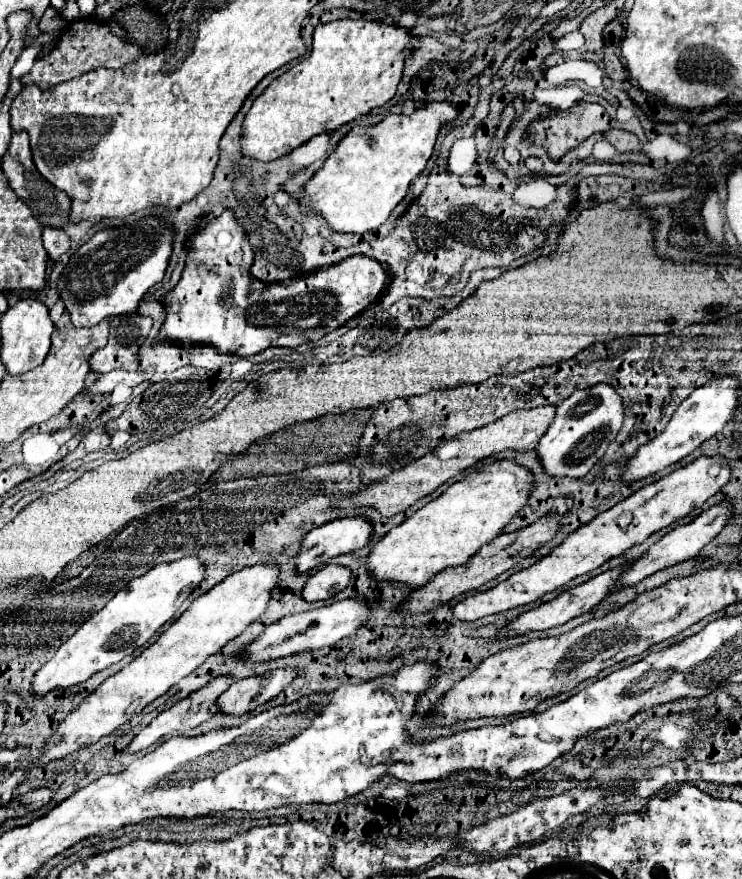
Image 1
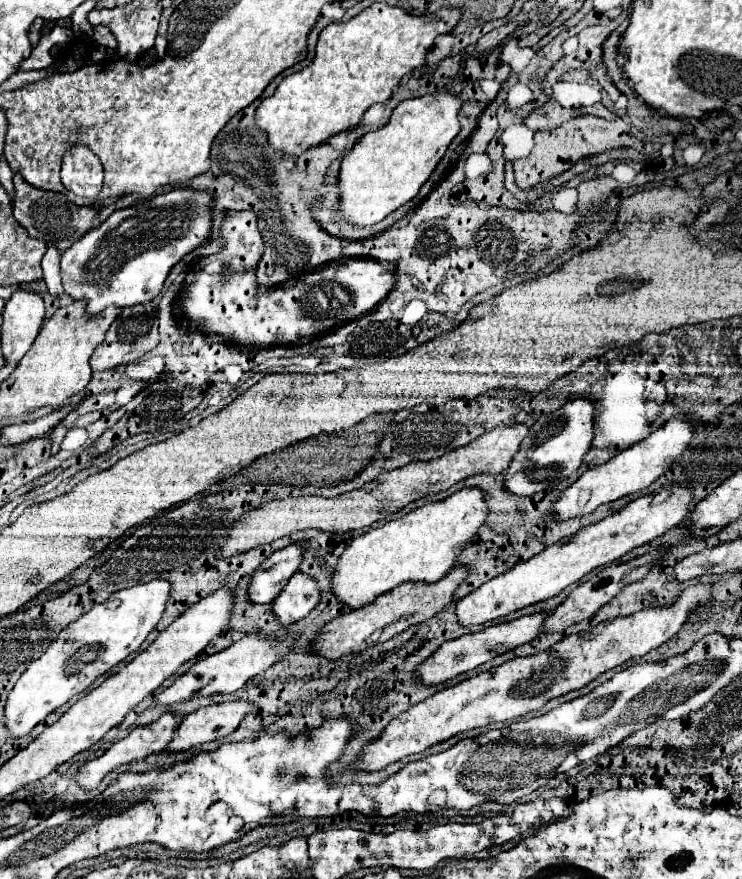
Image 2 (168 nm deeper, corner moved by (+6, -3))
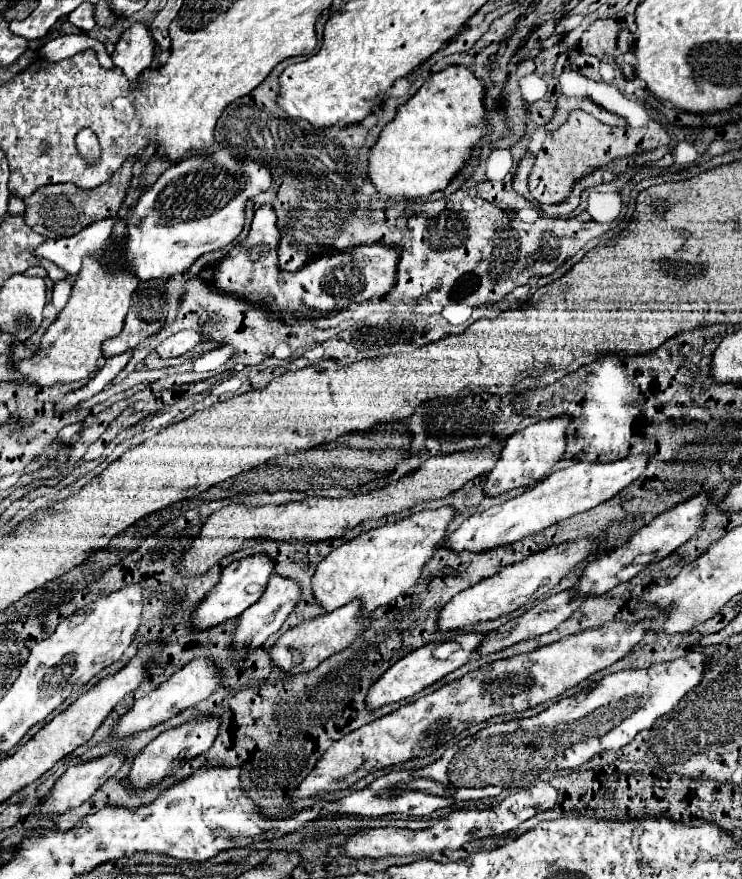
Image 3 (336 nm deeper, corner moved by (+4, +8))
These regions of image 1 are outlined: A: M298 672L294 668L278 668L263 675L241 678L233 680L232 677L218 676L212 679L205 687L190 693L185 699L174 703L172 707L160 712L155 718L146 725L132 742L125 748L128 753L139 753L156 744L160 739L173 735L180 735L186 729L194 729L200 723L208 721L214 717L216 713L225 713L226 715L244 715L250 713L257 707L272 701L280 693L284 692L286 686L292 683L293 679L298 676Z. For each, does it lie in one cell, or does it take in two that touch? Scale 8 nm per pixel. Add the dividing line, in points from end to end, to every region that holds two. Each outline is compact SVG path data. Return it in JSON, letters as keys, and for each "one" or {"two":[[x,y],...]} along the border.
{"A":{"two":[[233,680],[215,700],[219,711]]}}

